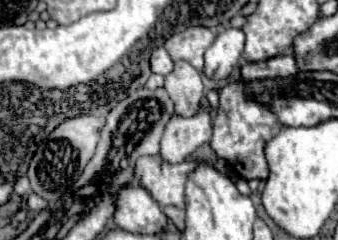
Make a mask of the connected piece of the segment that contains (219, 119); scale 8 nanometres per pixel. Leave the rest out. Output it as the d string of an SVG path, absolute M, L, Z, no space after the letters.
M233 82L227 84L221 92L219 92L219 110L217 116L213 120L213 138L211 138L211 148L215 150L215 154L219 158L225 158L231 168L243 178L243 180L265 180L269 174L267 162L265 162L265 154L263 148L265 144L279 134L281 126L277 124L277 118L271 110L267 110L265 106L261 106L255 100L249 100L245 94L245 82Z

